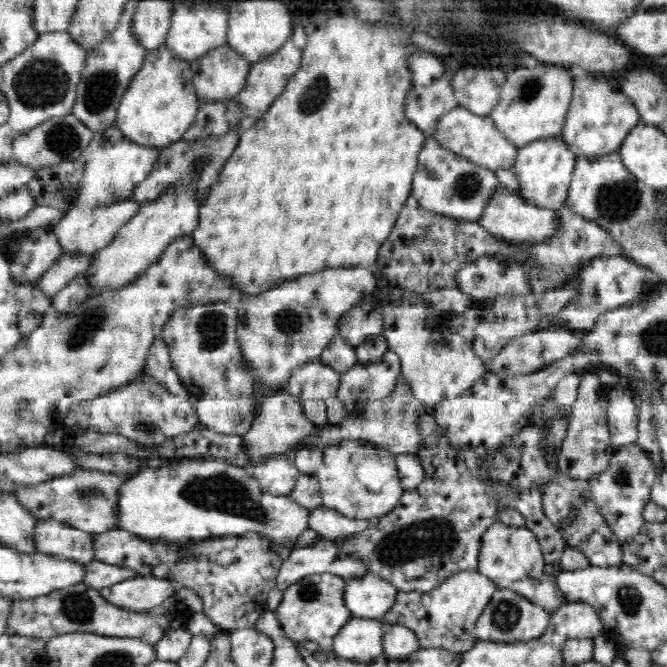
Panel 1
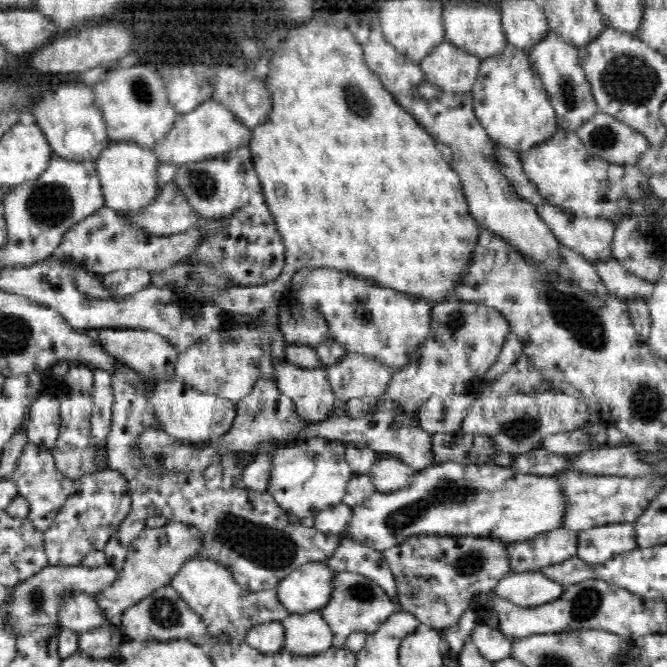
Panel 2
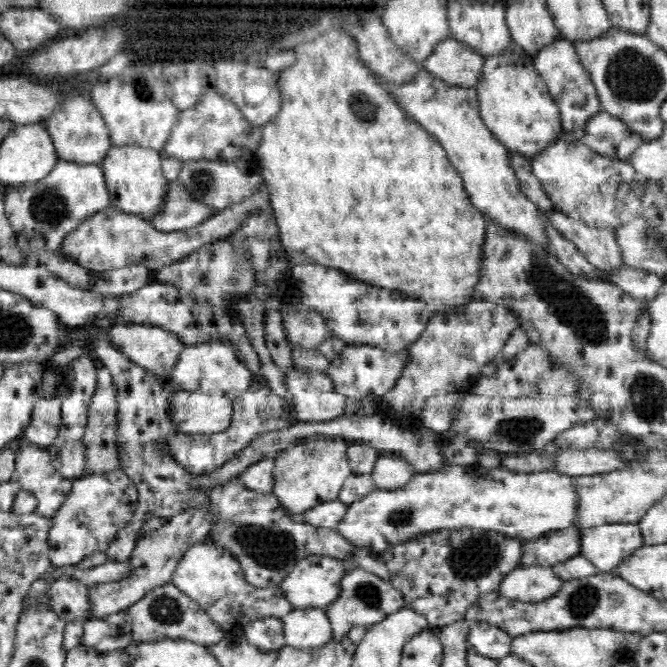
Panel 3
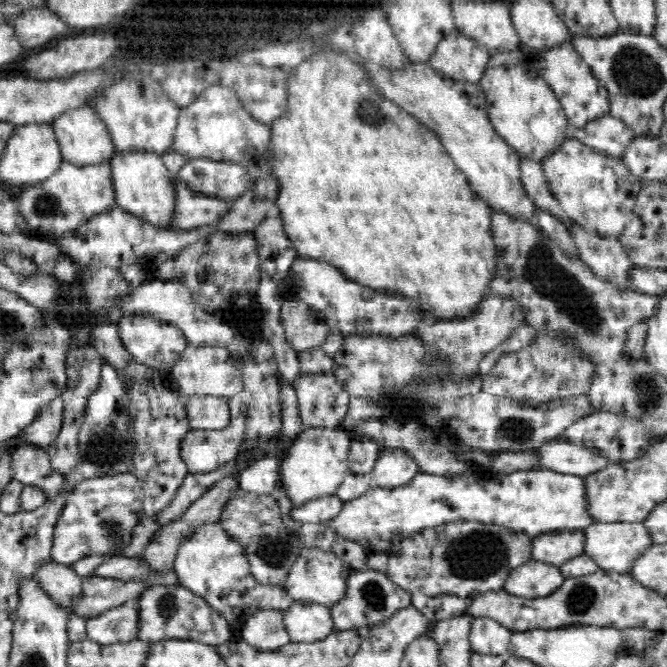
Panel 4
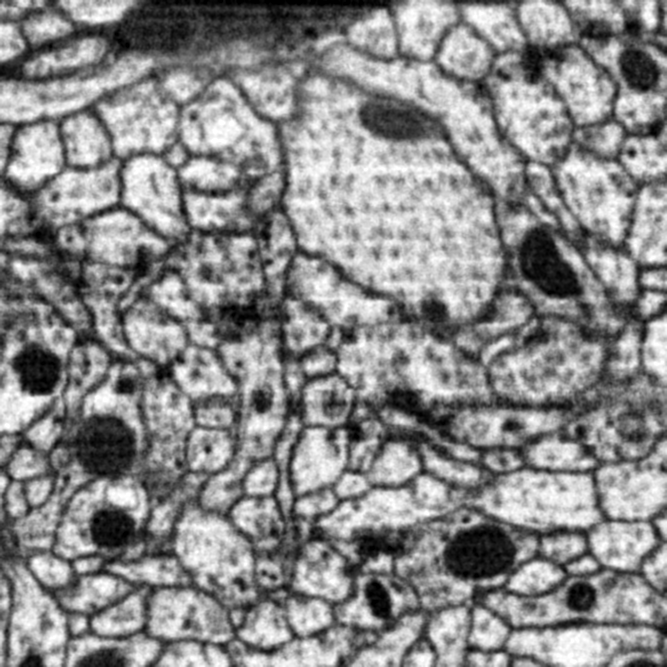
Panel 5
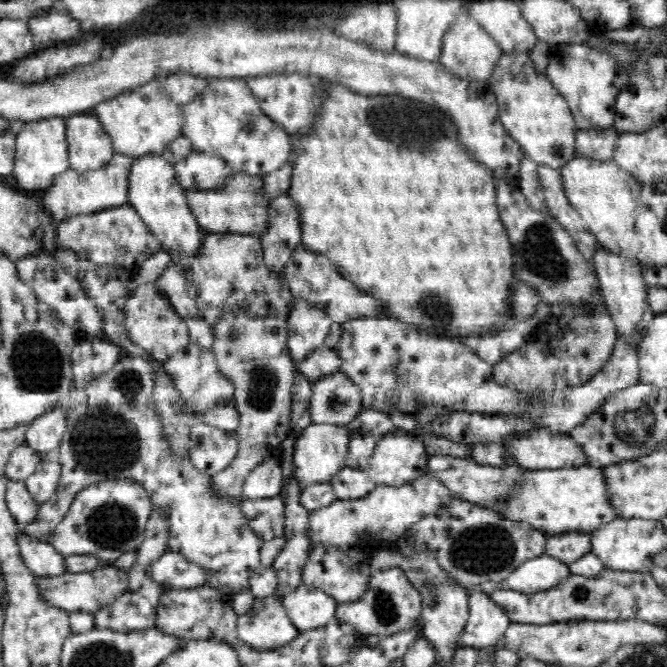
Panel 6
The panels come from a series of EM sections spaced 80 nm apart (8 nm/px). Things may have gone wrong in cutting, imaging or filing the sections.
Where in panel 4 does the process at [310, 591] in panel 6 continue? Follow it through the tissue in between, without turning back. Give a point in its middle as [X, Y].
[306, 621]

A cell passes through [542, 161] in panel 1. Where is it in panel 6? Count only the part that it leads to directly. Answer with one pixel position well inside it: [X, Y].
[154, 193]

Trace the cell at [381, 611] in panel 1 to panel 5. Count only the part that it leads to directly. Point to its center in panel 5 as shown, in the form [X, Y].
[319, 571]

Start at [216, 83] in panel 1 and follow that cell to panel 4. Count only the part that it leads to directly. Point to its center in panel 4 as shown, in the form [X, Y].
[460, 58]

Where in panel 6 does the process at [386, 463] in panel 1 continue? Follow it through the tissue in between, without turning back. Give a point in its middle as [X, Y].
[321, 451]

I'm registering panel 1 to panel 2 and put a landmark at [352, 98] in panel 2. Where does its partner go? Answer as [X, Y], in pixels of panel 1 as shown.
[314, 98]

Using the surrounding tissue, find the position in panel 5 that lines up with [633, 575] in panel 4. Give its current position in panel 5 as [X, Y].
[633, 575]

